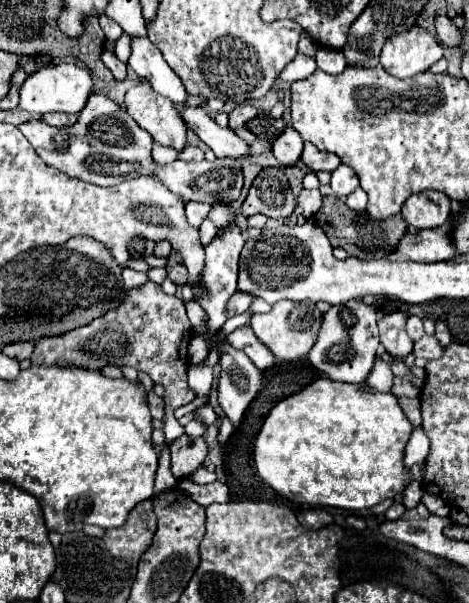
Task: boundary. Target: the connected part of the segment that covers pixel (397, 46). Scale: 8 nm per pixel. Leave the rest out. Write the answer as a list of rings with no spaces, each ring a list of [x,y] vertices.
[[[414,25],[408,33],[390,37],[380,53],[380,65],[398,79],[408,79],[428,71],[442,59],[442,45],[426,29]]]

